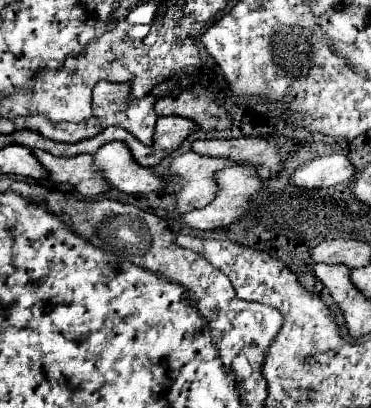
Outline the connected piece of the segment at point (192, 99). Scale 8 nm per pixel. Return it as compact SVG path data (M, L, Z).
M199 85L193 87L193 91L185 91L181 99L157 99L155 113L191 119L199 131L223 131L231 125L231 117L227 115L227 111L219 107L215 97Z

